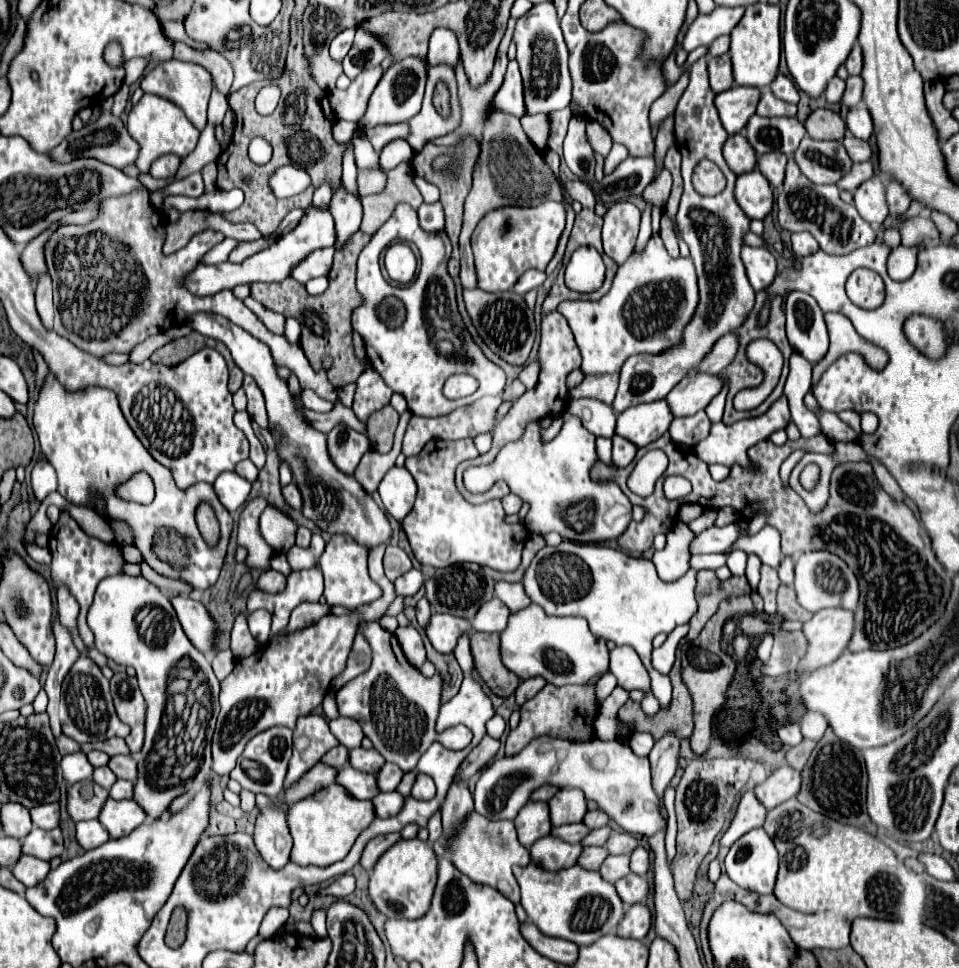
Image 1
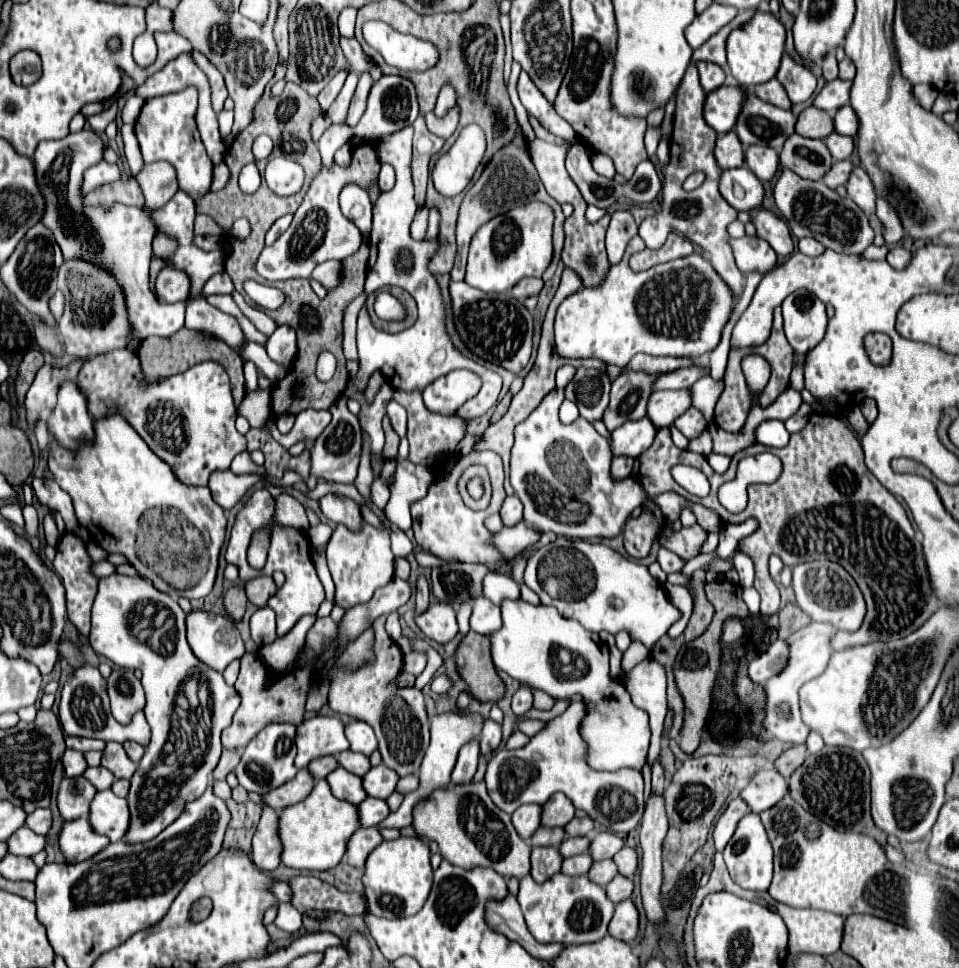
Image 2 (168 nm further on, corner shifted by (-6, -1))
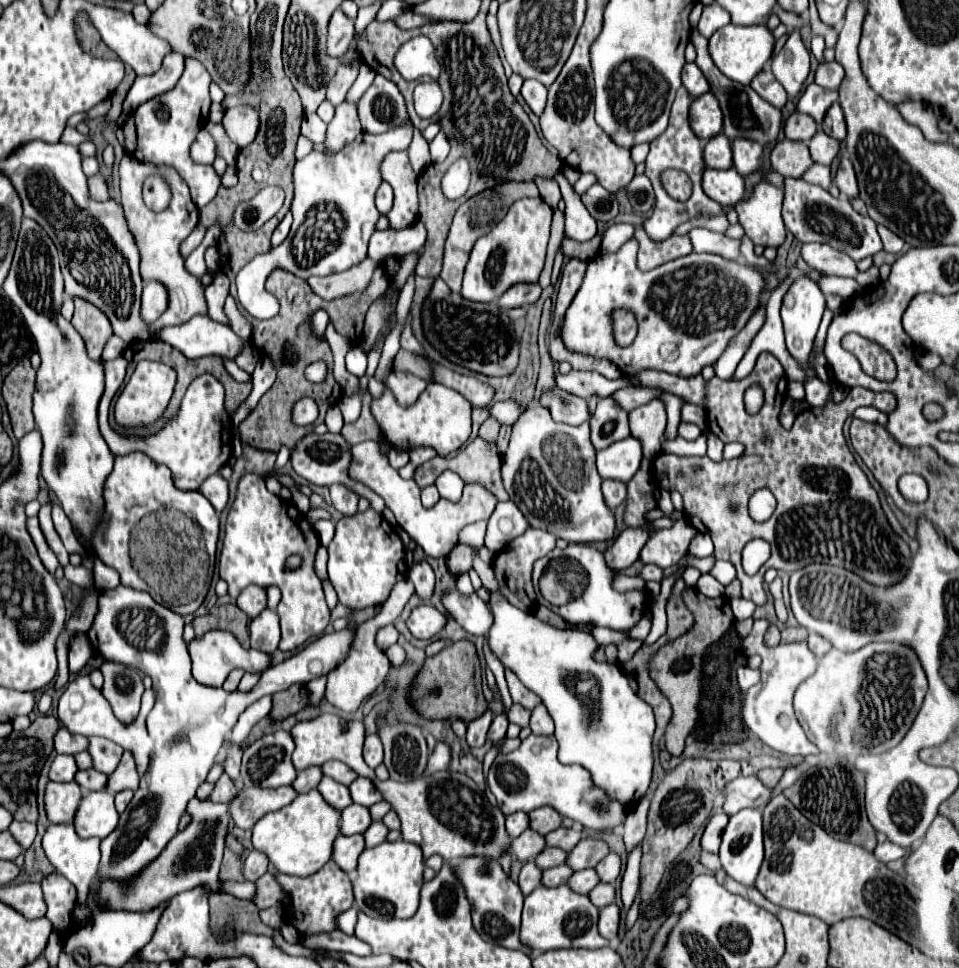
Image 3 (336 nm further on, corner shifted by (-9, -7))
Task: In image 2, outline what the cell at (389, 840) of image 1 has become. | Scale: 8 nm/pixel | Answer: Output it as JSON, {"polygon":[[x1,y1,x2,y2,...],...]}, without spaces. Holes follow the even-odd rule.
{"polygon":[[377,827,359,829,359,833,355,833,355,837,351,837,351,841,347,843,347,863,357,869,365,869,369,853,381,843,383,835,377,831]]}

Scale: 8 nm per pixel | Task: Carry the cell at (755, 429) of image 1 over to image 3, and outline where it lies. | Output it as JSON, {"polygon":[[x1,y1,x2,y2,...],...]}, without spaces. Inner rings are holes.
{"polygon":[[758,385,750,387,750,389,746,391,744,401,746,401,746,407,748,407,750,411,758,411,758,407,762,407,762,389,760,389]]}

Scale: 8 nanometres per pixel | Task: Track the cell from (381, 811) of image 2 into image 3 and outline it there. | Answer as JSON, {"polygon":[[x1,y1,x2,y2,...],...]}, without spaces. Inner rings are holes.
{"polygon":[[348,805,340,811,340,835,356,835,366,831,370,827,372,819,368,813,368,807]]}

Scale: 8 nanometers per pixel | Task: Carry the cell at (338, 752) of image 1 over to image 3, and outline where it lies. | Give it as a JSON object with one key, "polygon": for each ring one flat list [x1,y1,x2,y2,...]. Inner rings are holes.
{"polygon":[[320,767,304,769,304,771,300,771,298,777,294,779,292,789,294,789,296,793,306,793,306,791,310,791,310,789,314,789,314,787,318,785,318,779,320,779,320,777,322,777]]}

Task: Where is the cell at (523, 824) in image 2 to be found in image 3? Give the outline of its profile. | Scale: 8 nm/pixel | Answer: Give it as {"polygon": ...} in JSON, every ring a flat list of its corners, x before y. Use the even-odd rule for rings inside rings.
{"polygon":[[518,811,518,813,512,813,512,815,506,815,506,833,514,839,518,837,522,831,528,829,528,815]]}

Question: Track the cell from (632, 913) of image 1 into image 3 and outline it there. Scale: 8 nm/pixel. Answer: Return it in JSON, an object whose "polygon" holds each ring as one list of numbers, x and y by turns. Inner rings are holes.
{"polygon":[[612,903,612,905,606,905,600,909,600,915,598,915,598,933,606,939,616,939,618,937,618,907]]}

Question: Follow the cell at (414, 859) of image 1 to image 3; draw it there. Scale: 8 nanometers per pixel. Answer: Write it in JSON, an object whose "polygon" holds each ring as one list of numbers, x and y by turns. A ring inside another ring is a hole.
{"polygon":[[402,839,390,843,384,841,378,847,364,849,358,857,356,875,352,879,352,891,354,891,354,905,358,911,378,917,378,919,390,919,390,917,410,917,418,909,418,893,424,883,422,879,424,871,424,857,414,843,404,843]]}

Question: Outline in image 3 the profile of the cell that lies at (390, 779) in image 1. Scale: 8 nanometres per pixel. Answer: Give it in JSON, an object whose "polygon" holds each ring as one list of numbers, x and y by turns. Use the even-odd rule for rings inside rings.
{"polygon":[[362,777,354,779,348,789,350,789,352,801,358,803,358,805,370,807,370,805,382,801,382,795,378,795,378,791,374,791,374,785,368,779,362,779]]}

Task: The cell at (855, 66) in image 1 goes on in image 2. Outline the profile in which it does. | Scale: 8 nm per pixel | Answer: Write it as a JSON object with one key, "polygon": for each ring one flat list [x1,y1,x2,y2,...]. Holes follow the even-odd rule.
{"polygon":[[845,57,841,63,839,63,839,79,853,79,857,73,853,61,849,57]]}

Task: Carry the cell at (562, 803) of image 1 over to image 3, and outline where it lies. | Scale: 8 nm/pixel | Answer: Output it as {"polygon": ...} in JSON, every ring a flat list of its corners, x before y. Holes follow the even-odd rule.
{"polygon":[[540,807,540,809,534,809,528,813,528,819,530,819,530,829,540,833,540,835,546,835,554,829,560,827,560,821,562,817,558,815,558,811,554,811,552,807]]}

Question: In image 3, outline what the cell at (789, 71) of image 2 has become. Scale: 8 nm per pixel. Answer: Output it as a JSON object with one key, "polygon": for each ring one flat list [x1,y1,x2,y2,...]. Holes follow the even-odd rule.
{"polygon":[[798,29,788,35,784,49,772,59,772,73,790,97,796,97,802,91,810,73,810,53,804,47]]}

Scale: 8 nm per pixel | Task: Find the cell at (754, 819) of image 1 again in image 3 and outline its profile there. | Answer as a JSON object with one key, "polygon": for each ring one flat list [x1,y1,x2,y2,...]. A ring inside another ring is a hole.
{"polygon":[[716,813,708,819,708,823,704,827,704,833,702,833,702,839,700,839,700,845,702,845,704,851,718,853,720,835,722,835,726,823,728,823,728,815,724,815,724,813]]}

